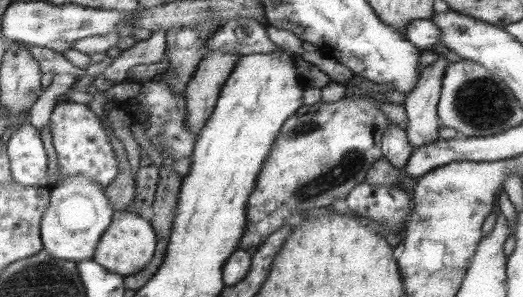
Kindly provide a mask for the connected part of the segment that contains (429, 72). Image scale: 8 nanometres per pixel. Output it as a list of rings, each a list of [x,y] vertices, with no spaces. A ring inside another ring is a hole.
[[[436,54],[436,60],[420,72],[416,85],[405,96],[403,107],[407,119],[404,132],[413,148],[426,146],[438,139],[436,106],[444,69],[451,59],[444,54]]]

